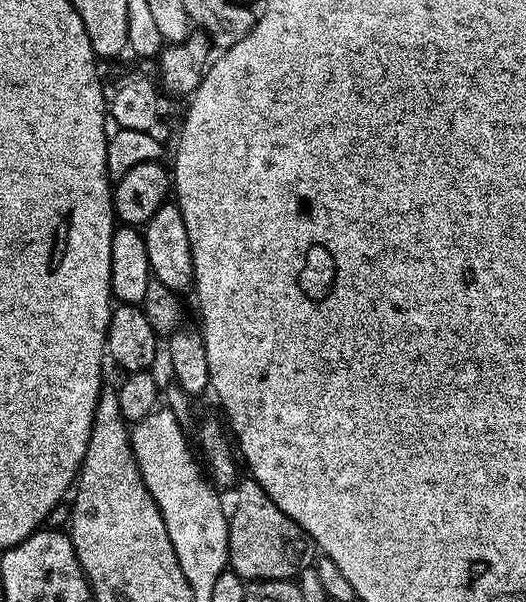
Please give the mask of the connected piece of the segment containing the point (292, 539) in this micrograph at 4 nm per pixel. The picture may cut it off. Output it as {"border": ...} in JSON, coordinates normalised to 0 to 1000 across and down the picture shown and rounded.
{"border":[[[468,791],[451,802],[445,847],[435,855],[437,889],[433,890],[435,945],[445,947],[470,968],[490,965],[540,965],[565,962],[574,947],[599,939],[601,909],[559,869],[540,857],[525,837],[494,811],[487,796]]]}

